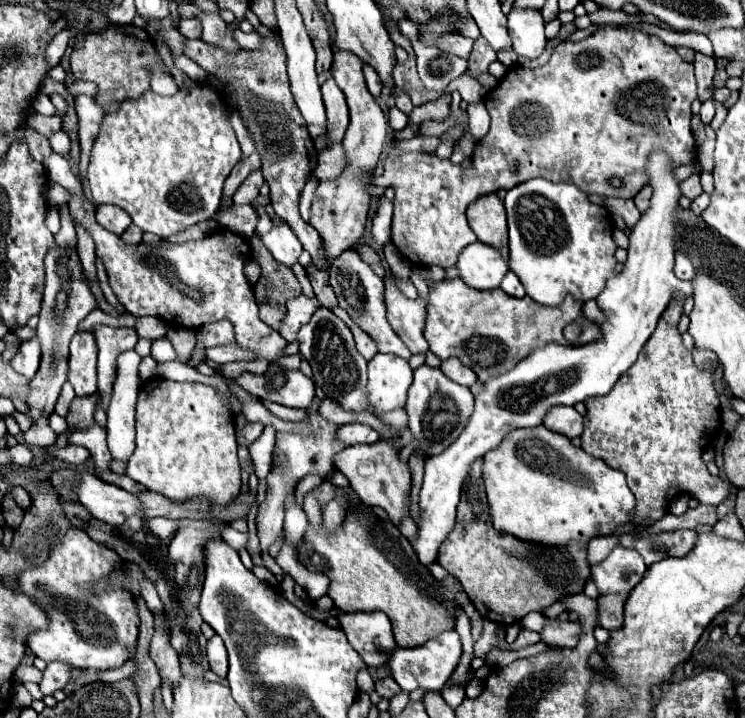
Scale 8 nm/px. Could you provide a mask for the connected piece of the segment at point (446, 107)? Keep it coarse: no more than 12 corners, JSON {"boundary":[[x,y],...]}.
{"boundary":[[450,93],[416,107],[410,121],[444,121],[450,113]]}

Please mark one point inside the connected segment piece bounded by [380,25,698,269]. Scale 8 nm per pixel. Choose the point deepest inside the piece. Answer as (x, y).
(592, 115)

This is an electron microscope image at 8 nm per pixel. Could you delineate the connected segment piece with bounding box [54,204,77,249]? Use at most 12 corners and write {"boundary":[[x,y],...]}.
{"boundary":[[67,204],[61,208],[61,228],[54,235],[62,248],[77,244]]}

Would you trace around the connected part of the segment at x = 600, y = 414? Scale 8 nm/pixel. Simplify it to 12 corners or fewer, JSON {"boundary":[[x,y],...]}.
{"boundary":[[672,297],[638,361],[588,397],[582,449],[624,471],[632,523],[682,493],[718,505],[698,369]]}

